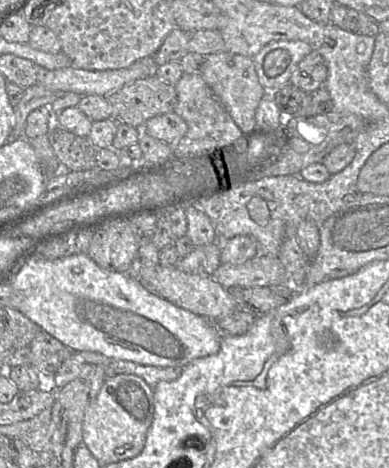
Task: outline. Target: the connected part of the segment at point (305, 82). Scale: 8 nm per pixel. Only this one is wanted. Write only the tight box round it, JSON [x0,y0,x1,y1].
[289,50,328,93]

